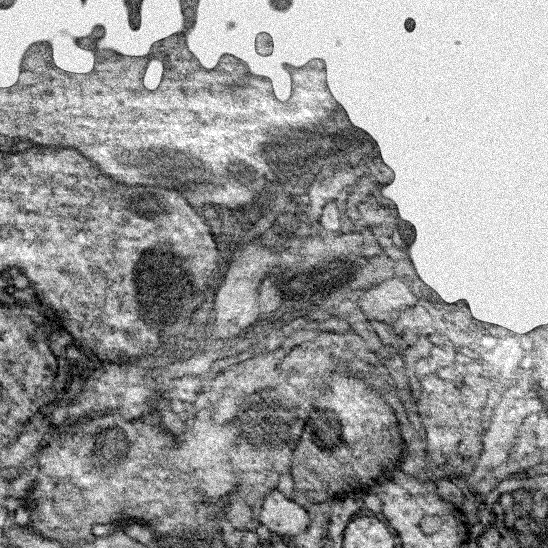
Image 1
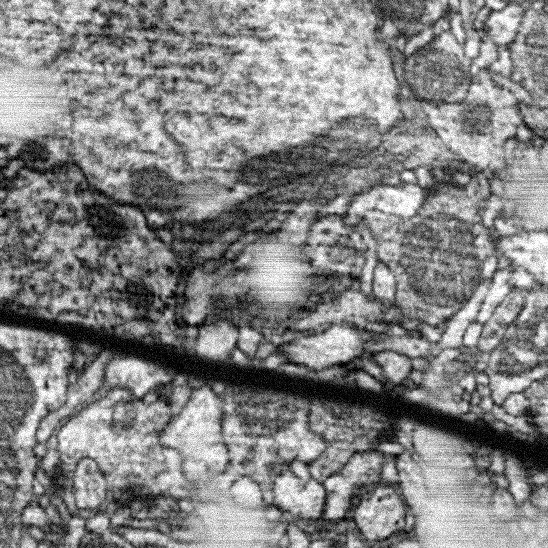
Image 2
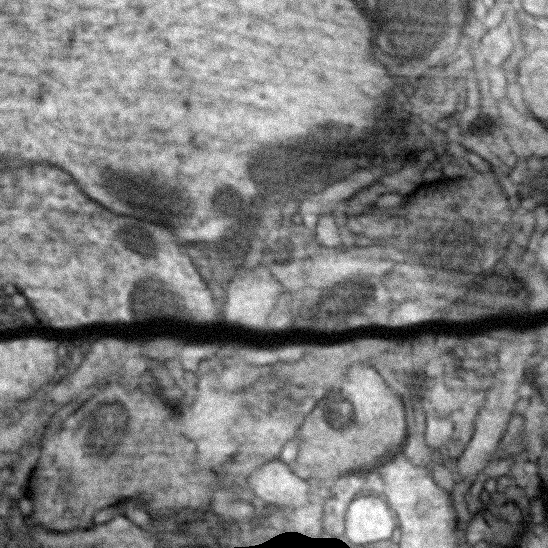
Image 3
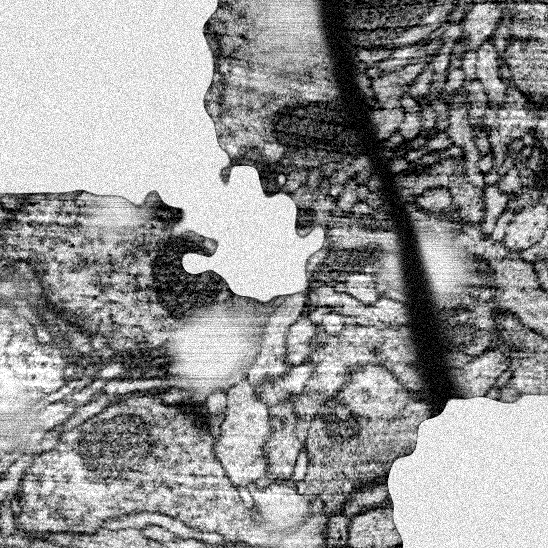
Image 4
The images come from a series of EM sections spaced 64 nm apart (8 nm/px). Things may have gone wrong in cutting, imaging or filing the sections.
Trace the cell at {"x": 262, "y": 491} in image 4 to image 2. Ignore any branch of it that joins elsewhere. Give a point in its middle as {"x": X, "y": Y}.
{"x": 305, "y": 499}

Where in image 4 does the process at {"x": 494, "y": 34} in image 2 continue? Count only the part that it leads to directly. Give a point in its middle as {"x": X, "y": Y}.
{"x": 482, "y": 20}

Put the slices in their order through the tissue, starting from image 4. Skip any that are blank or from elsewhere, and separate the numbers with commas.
4, 3, 1, 2

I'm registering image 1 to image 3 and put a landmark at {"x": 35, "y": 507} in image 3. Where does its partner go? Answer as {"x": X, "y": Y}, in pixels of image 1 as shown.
{"x": 32, "y": 517}

